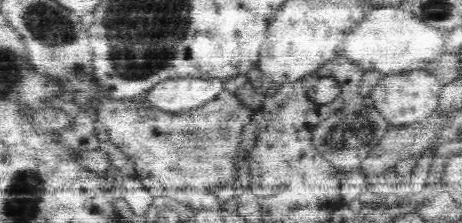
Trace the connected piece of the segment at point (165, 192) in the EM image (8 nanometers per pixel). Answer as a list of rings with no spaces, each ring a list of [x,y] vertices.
[[[224,90],[214,100],[176,116],[144,110],[133,106],[131,100],[104,102],[99,108],[98,122],[109,129],[110,140],[132,160],[132,168],[152,196],[174,200],[177,192],[190,191],[190,188],[208,192],[224,182],[232,182],[236,175],[232,158],[240,144],[242,128],[255,115],[235,93]]]

